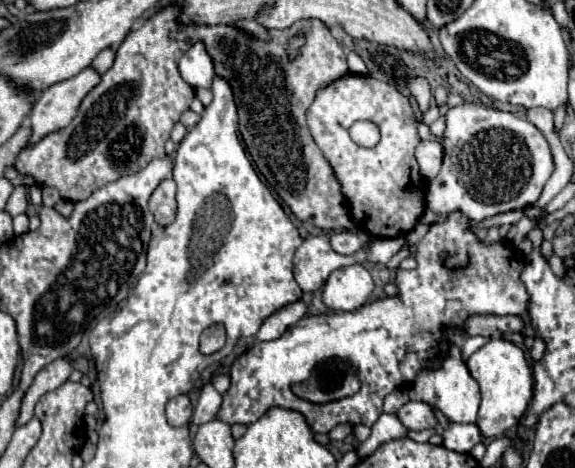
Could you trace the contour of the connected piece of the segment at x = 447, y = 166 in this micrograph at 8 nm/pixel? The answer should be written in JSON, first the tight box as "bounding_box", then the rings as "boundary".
{"bounding_box":[428,102,554,220],"boundary":[[[464,102],[454,106],[446,114],[444,130],[444,164],[440,174],[430,182],[428,206],[436,214],[448,214],[452,210],[462,210],[470,220],[484,220],[510,210],[524,210],[538,202],[540,192],[554,170],[550,146],[542,132],[522,116],[512,112],[502,112],[496,108],[486,108],[482,104]]]}

